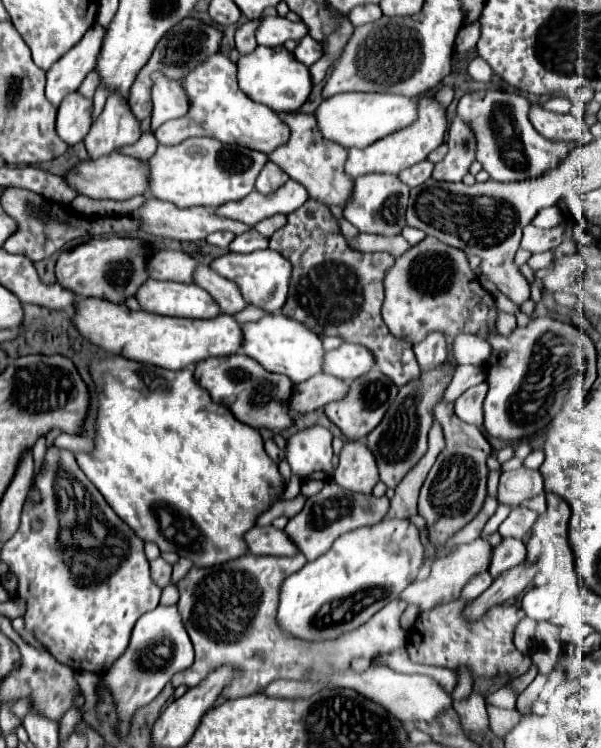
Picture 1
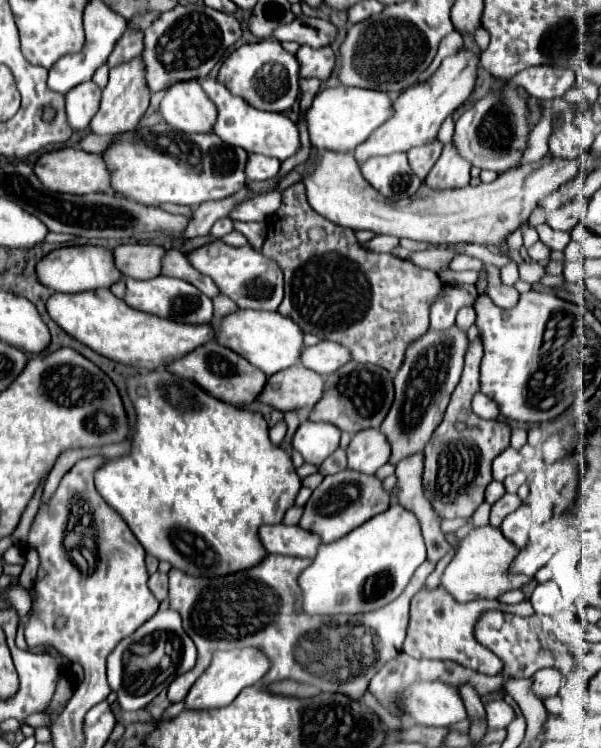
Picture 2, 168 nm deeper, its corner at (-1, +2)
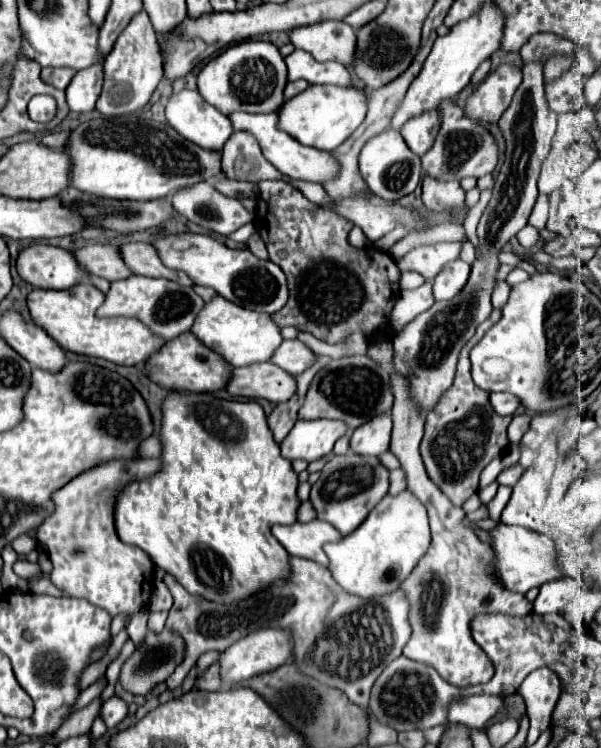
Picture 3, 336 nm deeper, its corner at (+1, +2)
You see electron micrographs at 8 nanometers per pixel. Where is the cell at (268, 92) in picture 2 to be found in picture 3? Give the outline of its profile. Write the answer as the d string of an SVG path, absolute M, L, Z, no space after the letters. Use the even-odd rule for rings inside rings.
M244 40L240 44L230 46L220 56L208 60L198 72L196 84L200 96L226 116L232 112L260 114L276 112L284 104L282 92L284 84L288 82L286 76L288 74L284 58L274 44L264 40Z

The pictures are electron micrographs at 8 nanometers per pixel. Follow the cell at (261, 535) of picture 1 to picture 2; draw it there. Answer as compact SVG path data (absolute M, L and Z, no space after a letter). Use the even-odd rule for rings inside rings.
M260 526L258 530L260 542L270 554L282 556L304 556L314 558L318 550L318 536L310 536L310 532L302 532L298 526Z

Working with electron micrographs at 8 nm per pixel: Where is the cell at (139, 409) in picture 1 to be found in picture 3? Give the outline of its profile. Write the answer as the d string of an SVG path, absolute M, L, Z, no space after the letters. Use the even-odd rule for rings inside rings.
M172 392L162 404L162 412L164 412L164 422L162 422L162 430L160 430L160 440L162 440L162 456L160 458L164 462L164 468L158 474L154 474L150 480L132 482L116 498L116 530L118 530L120 540L142 548L154 560L154 564L158 568L172 574L188 592L202 596L202 598L216 602L216 604L244 602L250 596L254 596L256 592L260 592L276 582L286 582L290 578L290 554L280 546L280 542L276 542L270 528L274 524L294 524L296 522L296 514L298 514L298 506L300 506L300 500L296 496L298 474L294 472L292 464L286 458L282 458L280 446L274 442L272 432L266 424L266 414L264 414L262 406L255 400L239 402L220 400L210 394Z

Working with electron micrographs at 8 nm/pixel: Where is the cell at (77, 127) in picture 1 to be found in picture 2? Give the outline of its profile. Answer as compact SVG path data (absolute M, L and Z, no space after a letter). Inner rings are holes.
M82 82L66 94L66 118L74 132L88 128L100 106L100 88L94 82Z

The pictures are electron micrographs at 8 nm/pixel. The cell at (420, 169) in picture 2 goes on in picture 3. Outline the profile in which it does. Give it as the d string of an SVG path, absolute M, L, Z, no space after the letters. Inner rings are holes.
M428 110L428 112L422 112L420 116L410 118L402 126L400 134L404 136L404 140L412 148L412 152L422 156L424 152L428 152L428 148L432 148L438 128L440 128L438 112L436 110Z

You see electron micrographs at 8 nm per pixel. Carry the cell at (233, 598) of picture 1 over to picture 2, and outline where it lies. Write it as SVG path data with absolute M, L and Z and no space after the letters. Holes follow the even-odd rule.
M268 554L260 564L248 570L218 578L196 578L172 568L168 574L170 608L178 610L182 616L184 630L198 648L198 662L190 672L178 676L168 686L168 700L180 702L186 690L190 690L190 684L198 678L198 664L210 664L212 654L216 650L228 650L230 644L258 648L270 660L270 670L260 680L260 688L268 688L272 682L296 680L318 686L322 692L342 692L360 698L368 688L370 676L374 676L388 658L400 654L410 600L422 588L428 574L434 572L436 562L426 560L394 602L360 616L306 616L294 612L292 588L298 588L296 578L310 564L310 558Z

